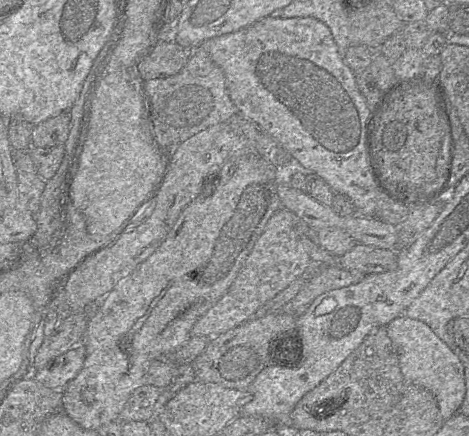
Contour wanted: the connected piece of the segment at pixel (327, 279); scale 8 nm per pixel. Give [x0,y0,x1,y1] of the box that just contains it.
[280,267,361,317]

